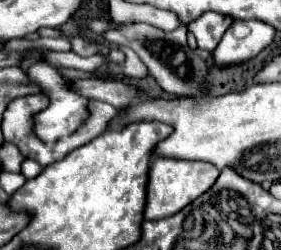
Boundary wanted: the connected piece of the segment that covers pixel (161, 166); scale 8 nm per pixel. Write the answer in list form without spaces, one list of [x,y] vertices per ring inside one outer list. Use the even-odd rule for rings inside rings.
[[[155,157],[149,171],[149,189],[147,189],[147,207],[145,219],[163,219],[177,213],[181,207],[189,205],[193,199],[203,195],[219,177],[219,169],[205,161],[185,161],[173,157]]]

